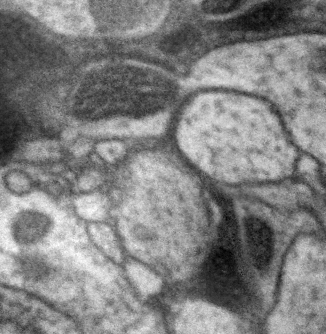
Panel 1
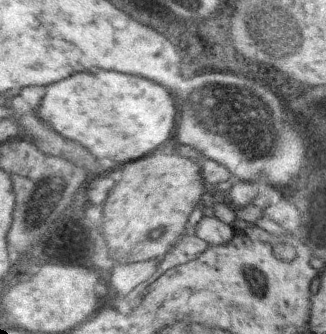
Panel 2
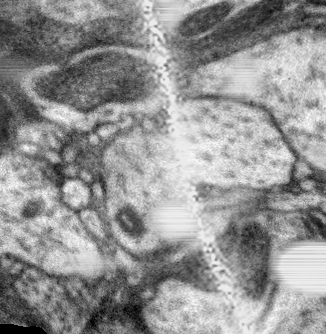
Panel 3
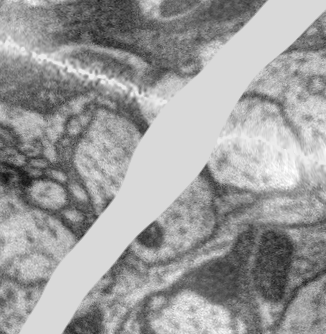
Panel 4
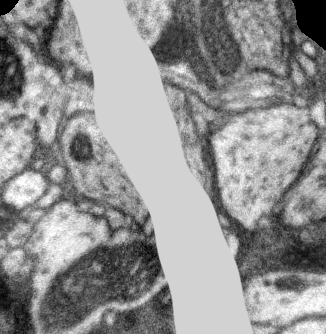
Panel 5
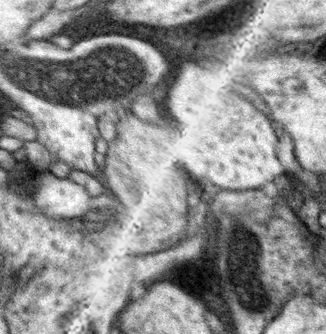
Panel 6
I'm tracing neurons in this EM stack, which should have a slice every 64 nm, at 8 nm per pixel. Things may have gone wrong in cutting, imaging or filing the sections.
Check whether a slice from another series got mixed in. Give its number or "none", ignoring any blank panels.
none

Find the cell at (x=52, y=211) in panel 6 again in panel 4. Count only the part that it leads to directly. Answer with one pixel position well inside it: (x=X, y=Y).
(x=48, y=194)

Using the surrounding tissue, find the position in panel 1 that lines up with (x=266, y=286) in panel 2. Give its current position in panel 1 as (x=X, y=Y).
(x=18, y=223)

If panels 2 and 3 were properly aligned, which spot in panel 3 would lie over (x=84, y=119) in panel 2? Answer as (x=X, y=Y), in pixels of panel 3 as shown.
(x=253, y=165)

